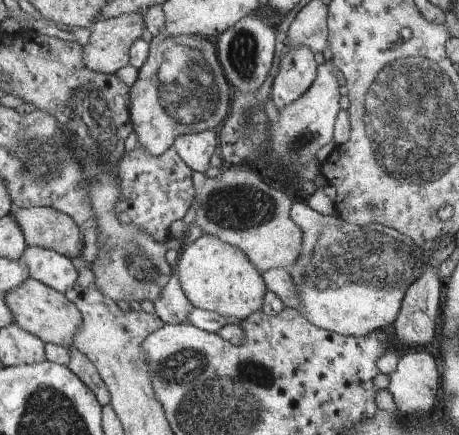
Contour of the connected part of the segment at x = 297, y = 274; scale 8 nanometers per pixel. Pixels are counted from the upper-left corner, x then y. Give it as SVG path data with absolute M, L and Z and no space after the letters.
M293 202L293 220L305 233L302 252L288 271L304 316L318 327L363 337L394 324L410 286L428 268L431 252L379 223L355 225L337 215L322 216L304 202Z

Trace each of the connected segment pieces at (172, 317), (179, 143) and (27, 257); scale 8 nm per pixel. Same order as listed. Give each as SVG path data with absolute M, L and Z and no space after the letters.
M176 272L170 278L170 284L162 288L162 296L153 303L157 315L171 325L188 323L188 316L194 310L194 304L186 298Z
M208 129L180 135L173 144L182 160L195 171L204 173L210 166L210 158L216 152L216 134L214 131L215 129Z
M28 246L20 262L28 266L30 277L65 293L77 282L77 268L69 257L56 250Z

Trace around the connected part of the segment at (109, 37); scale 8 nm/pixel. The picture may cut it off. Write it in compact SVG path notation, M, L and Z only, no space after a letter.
M132 12L96 21L91 28L88 43L82 47L82 60L85 61L86 68L97 73L118 74L121 69L128 66L130 48L136 40L142 38L146 29L144 15L142 12Z

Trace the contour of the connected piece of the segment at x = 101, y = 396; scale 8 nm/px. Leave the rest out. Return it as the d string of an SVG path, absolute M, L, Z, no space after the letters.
M70 346L69 350L70 362L68 362L67 367L94 392L94 396L97 397L103 408L105 405L110 405L111 398L108 388L102 382L102 378L100 378L100 374L98 374L98 370L96 370L94 364L76 347Z

